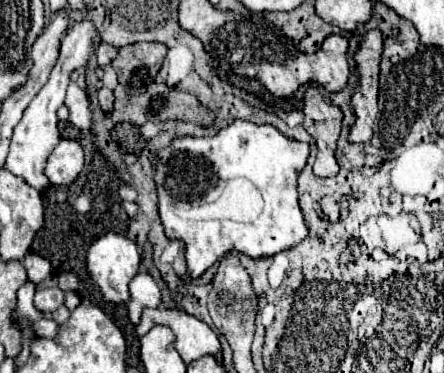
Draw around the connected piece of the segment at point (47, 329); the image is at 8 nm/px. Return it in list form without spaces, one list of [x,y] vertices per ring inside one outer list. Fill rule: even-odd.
[[[42,318],[40,322],[36,322],[36,324],[32,324],[32,330],[40,336],[40,338],[56,338],[58,336],[58,324],[54,322],[54,320],[46,320],[46,318]]]

